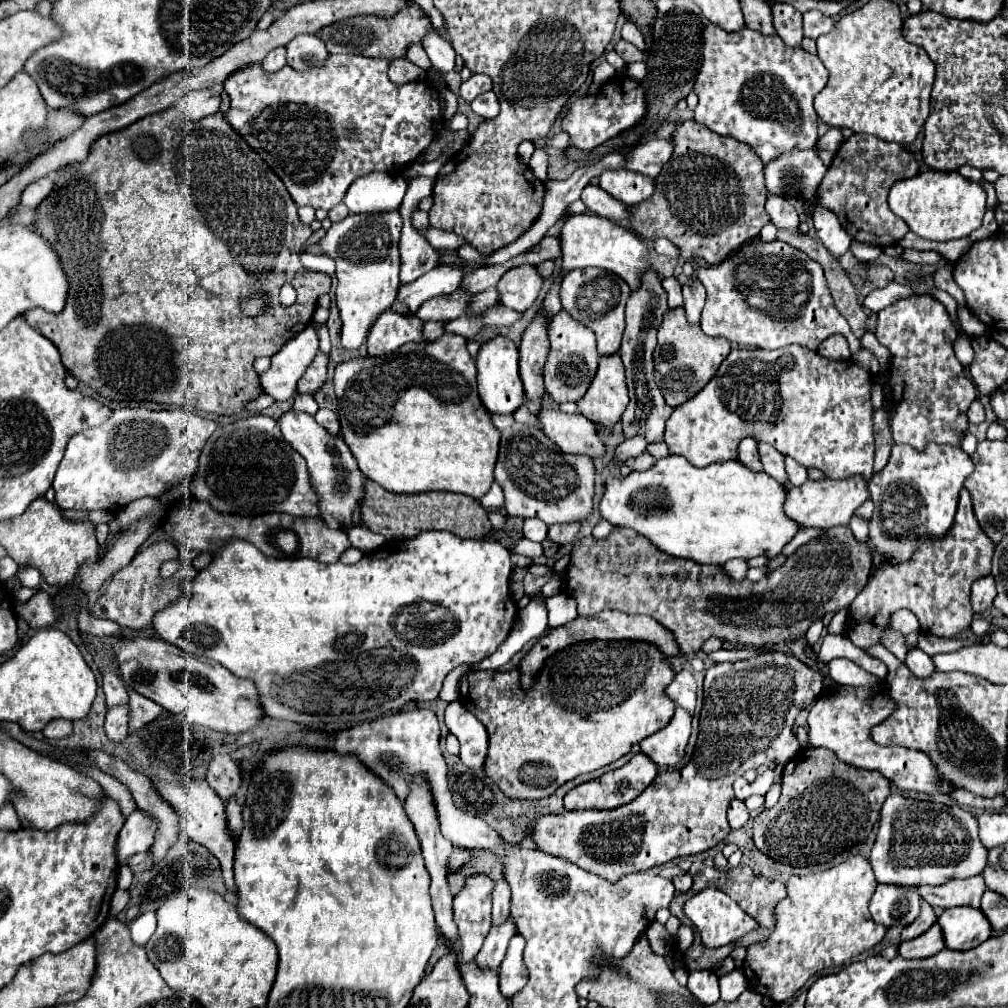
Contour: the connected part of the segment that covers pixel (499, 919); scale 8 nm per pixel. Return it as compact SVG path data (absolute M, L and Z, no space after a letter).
M498 881L492 893L492 925L504 923L510 917L510 887L506 881Z

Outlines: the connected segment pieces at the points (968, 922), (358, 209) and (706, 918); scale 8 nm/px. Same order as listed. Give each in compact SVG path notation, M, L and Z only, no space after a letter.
M976 907L946 909L938 917L938 923L942 927L948 949L968 951L972 947L978 947L984 939L992 935L988 919L984 919L984 913Z
M372 173L356 179L344 203L350 213L376 213L398 209L408 191L408 181L392 173Z
M712 887L704 889L698 895L694 895L692 899L688 899L688 903L684 905L684 913L688 915L688 919L698 929L698 933L702 937L702 943L706 947L728 945L728 943L744 937L748 931L756 929L756 921L732 897L728 897L724 891L712 889Z

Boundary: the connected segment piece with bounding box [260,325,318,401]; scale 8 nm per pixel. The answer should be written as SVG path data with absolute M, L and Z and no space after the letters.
M308 325L300 335L292 337L284 347L272 357L272 365L260 375L264 393L272 395L276 401L288 401L296 393L296 383L308 369L308 363L318 353L318 331Z

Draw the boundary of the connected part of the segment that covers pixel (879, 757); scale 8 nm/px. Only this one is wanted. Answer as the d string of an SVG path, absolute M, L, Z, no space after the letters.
M878 683L874 687L846 687L838 685L836 689L828 689L818 701L810 707L808 715L808 739L810 747L824 747L836 753L836 757L854 767L870 767L880 771L886 779L890 779L898 789L912 789L918 793L930 795L946 795L950 797L956 785L948 779L940 777L936 765L922 751L912 751L906 747L882 747L872 739L872 727L880 725L882 719L888 719L896 709L896 701L890 699L888 685Z

